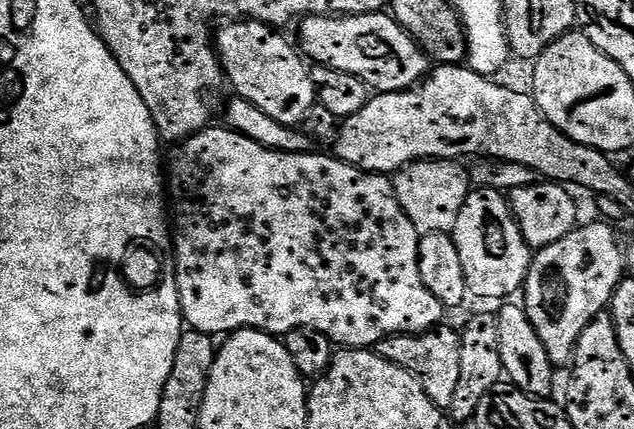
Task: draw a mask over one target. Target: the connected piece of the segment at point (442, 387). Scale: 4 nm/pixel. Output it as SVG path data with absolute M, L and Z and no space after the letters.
M446 324L423 334L392 334L383 338L376 347L376 353L392 364L404 368L424 388L432 404L449 408L452 404L452 392L460 384L460 344L461 333L457 329L449 330Z

